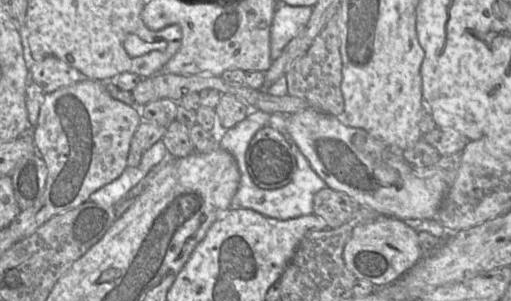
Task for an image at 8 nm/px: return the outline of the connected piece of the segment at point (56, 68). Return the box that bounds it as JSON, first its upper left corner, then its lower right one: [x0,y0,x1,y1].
[29,57,85,94]

